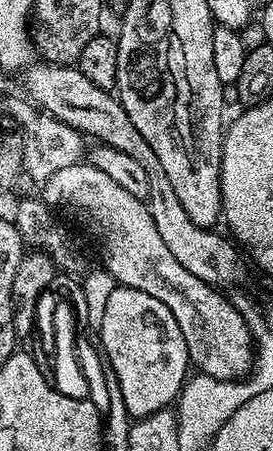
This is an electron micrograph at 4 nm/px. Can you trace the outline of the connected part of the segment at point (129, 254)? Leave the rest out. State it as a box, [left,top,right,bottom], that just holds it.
[42,161,256,380]

